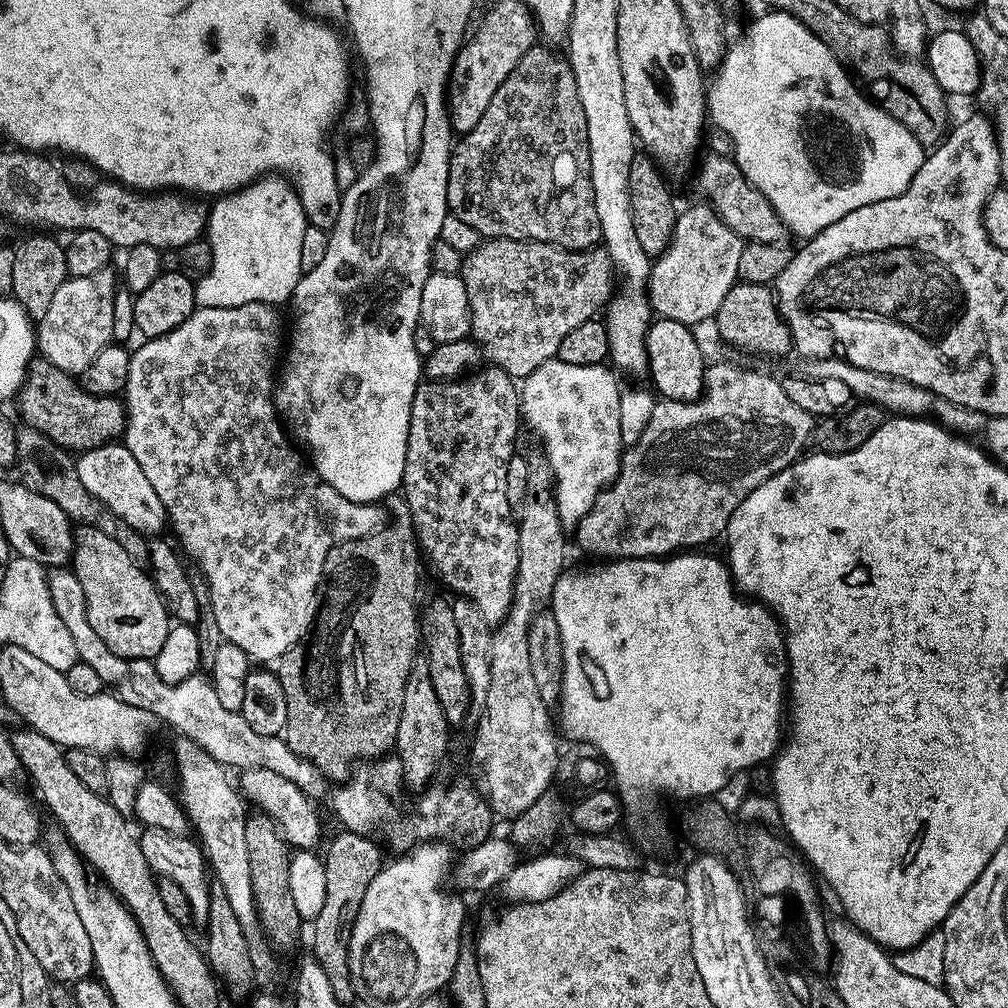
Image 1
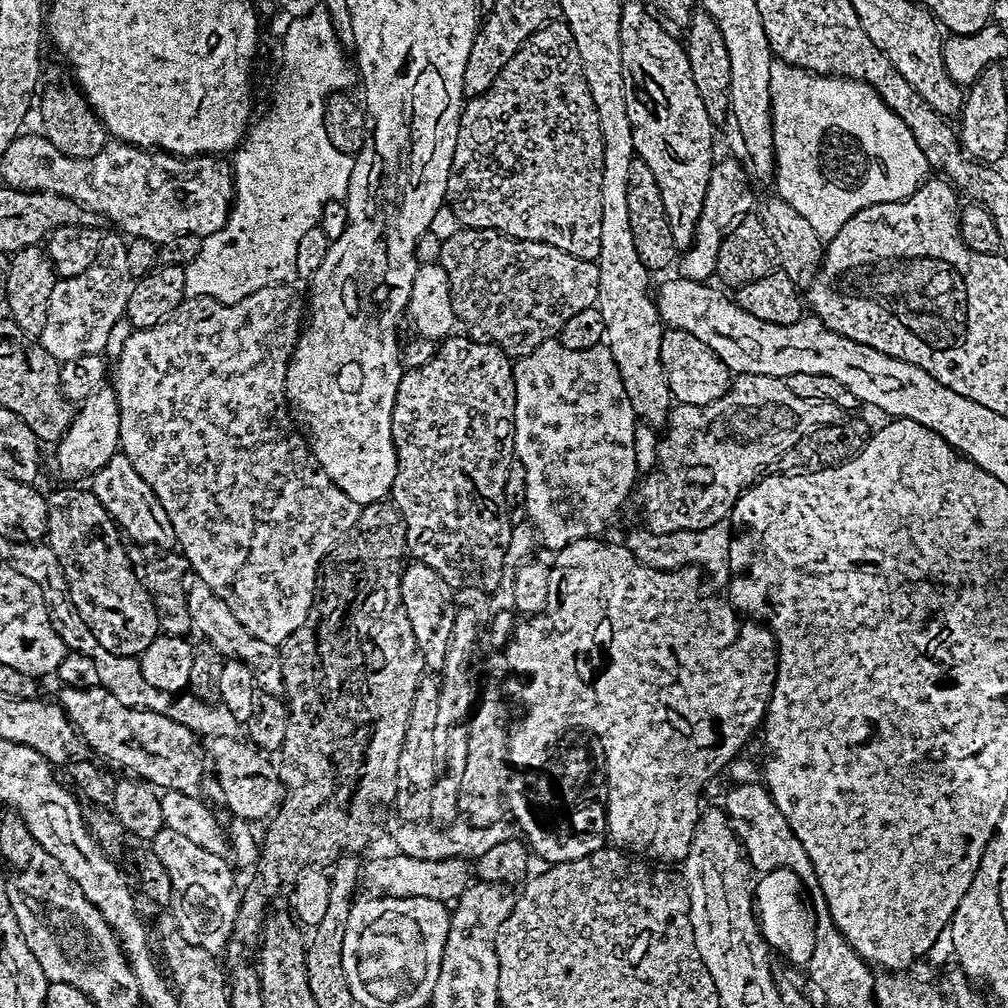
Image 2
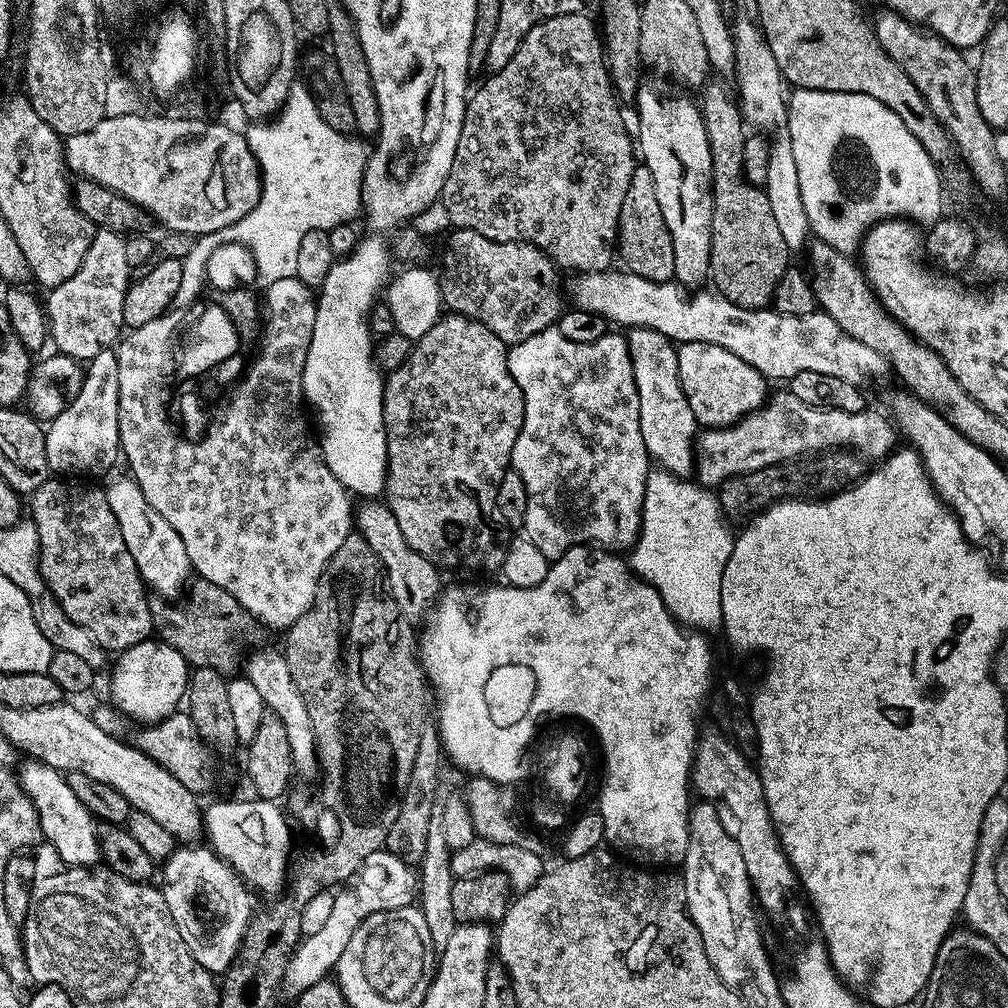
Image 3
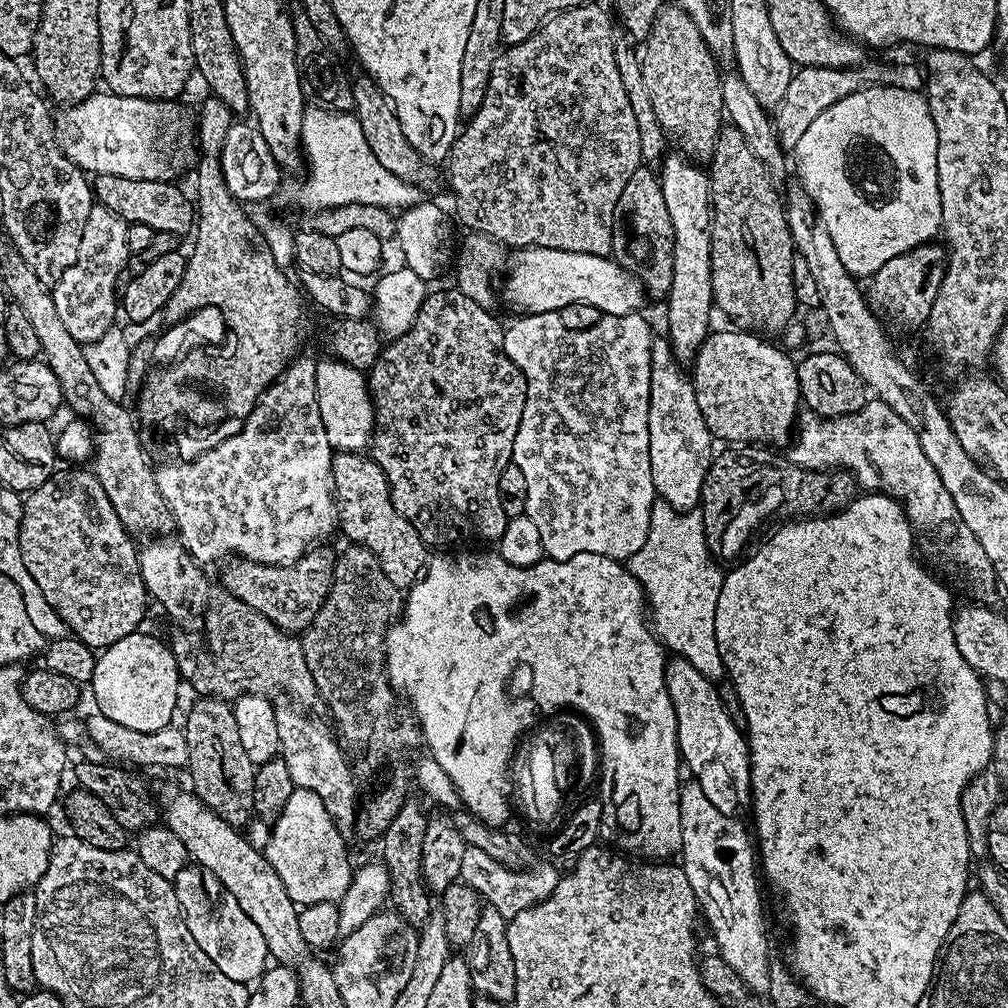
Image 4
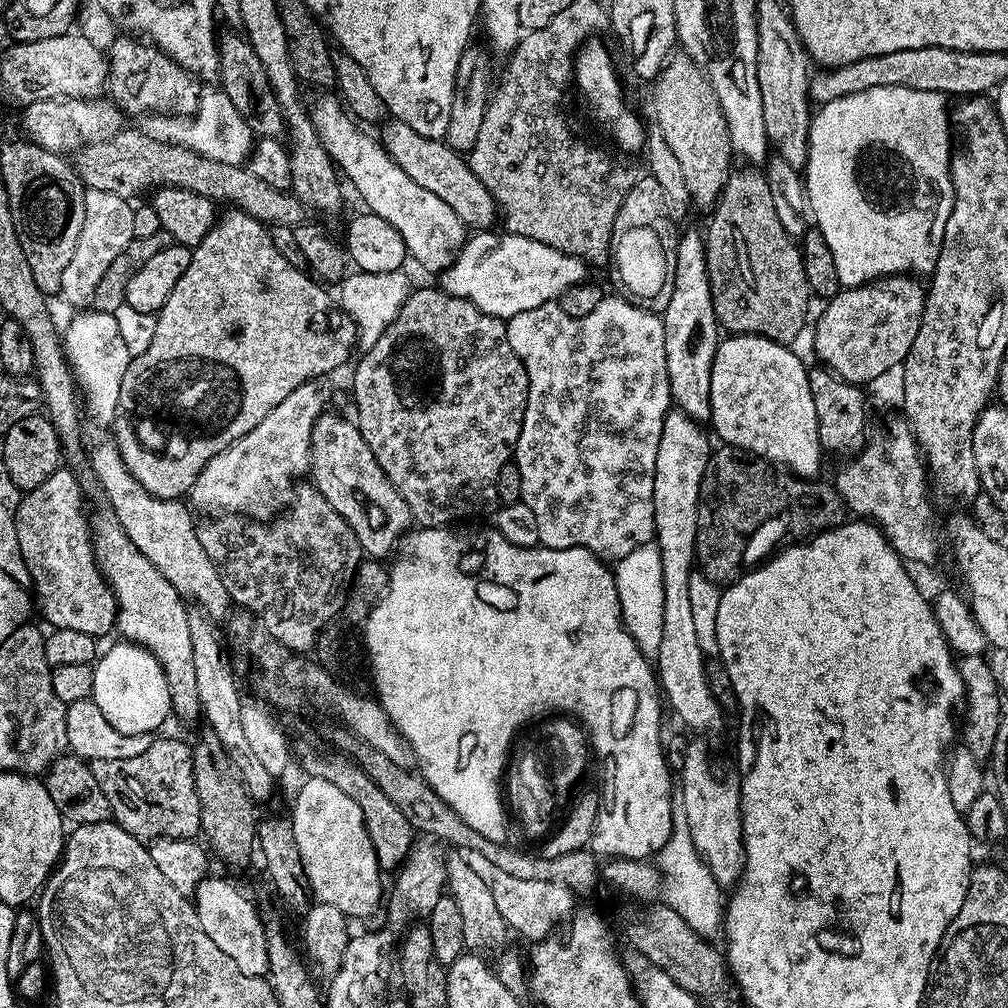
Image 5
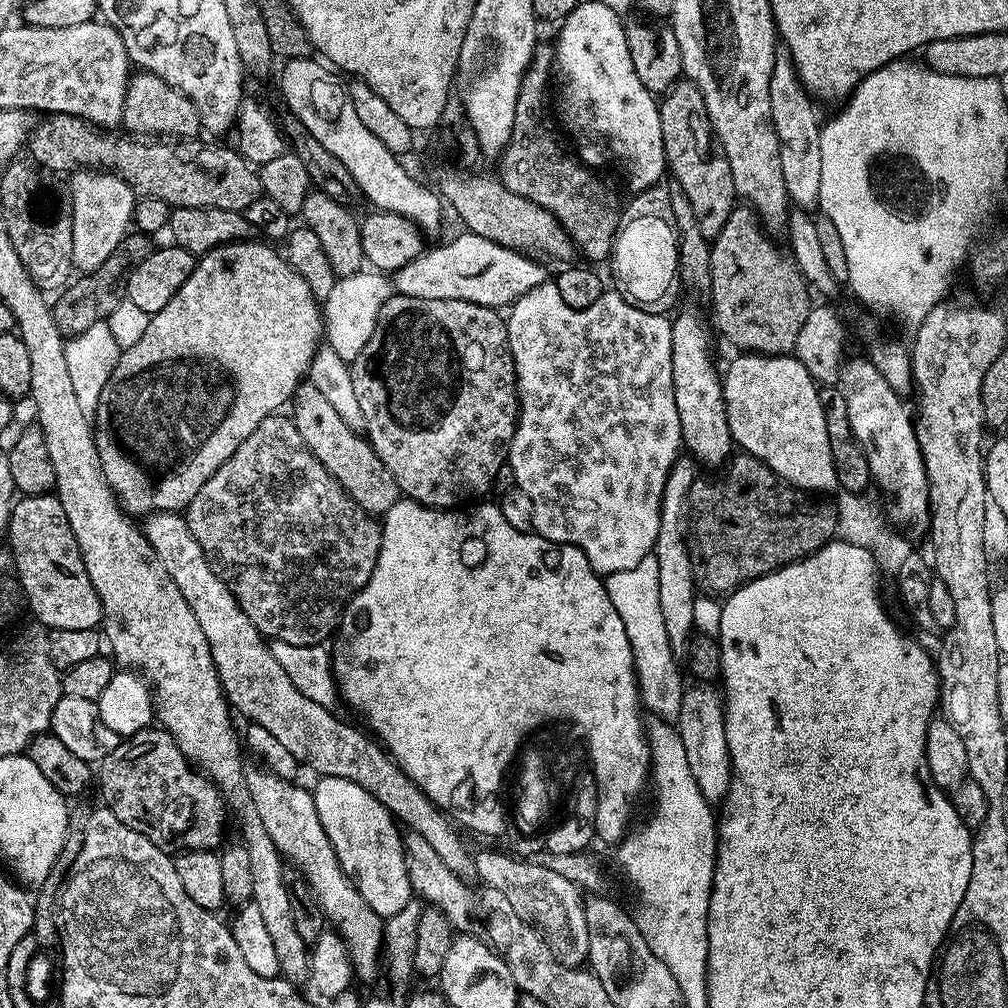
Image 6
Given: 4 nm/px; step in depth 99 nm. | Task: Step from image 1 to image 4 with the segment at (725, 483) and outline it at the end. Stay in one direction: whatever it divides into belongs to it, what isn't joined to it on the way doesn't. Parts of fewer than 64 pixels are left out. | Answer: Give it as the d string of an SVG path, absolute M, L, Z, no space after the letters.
M879 398L869 399L868 404L862 406L862 410L845 416L819 416L817 412L801 411L791 444L792 449L786 452L787 463L815 472L843 470L854 477L857 485L865 493L890 496L898 501L904 507L904 513L912 527L914 544L919 555L929 565L937 564L940 568L949 568L950 571L956 572L957 578L968 584L969 590L977 596L977 601L987 601L987 596L992 591L997 591L996 571L990 558L986 556L986 550L982 548L982 542L978 542L970 526L962 522L958 506L954 506L954 498L950 498L946 486L942 486L942 478L938 478L938 470L934 470L930 458L926 458L926 453L922 451L922 442L918 442L918 434L914 434L914 430L906 426L906 421L894 414L890 406L886 406L886 402Z

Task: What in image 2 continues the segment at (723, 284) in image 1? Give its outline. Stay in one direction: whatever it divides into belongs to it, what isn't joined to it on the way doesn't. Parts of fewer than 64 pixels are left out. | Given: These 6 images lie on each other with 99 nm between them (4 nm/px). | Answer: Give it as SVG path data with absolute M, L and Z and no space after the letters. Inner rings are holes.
M717 159L712 166L710 182L706 186L706 198L702 202L702 214L696 227L696 233L690 247L679 257L679 275L685 280L708 282L716 276L718 254L724 237L753 211L752 188L748 185L749 173L743 163L735 164L732 160ZM744 168L745 172L744 173ZM748 175L748 176L747 176ZM684 256L684 257L683 257Z

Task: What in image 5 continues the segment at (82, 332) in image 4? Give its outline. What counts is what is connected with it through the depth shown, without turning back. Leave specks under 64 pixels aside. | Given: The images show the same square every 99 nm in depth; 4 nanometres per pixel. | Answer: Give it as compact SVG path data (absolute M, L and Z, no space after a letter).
M92 188L85 191L84 217L82 218L82 230L78 234L78 246L74 246L74 254L70 257L70 266L66 266L66 270L62 270L62 286L59 290L59 295L64 296L65 302L73 304L76 310L91 305L94 294L98 290L98 282L102 282L107 268L110 267L110 262L114 262L114 258L118 258L118 254L122 254L125 246L132 241L134 236L134 214L132 210L133 205L118 194Z

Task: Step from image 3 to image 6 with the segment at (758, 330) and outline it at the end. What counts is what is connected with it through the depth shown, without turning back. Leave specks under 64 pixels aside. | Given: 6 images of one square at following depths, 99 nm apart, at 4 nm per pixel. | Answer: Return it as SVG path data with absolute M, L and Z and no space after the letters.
M464 230L461 233L449 244L444 244L441 248L429 247L396 269L395 291L401 296L461 300L504 310L515 304L518 297L545 283L544 268L540 265L543 263L539 259L473 232Z

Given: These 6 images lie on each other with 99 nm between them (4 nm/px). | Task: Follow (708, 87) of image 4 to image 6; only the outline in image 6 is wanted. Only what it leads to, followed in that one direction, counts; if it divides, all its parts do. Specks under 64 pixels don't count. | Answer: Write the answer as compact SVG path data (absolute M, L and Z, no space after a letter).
M681 78L677 80L669 92L663 93L660 105L660 125L662 126L662 146L667 171L672 172L671 179L682 186L686 198L690 198L690 206L694 210L694 218L698 218L698 230L709 238L715 238L726 226L726 218L730 218L732 209L737 207L738 197L734 178L730 170L730 162L714 147L712 135L712 123L708 121L706 114L706 102L702 102L702 90L694 86L691 80Z

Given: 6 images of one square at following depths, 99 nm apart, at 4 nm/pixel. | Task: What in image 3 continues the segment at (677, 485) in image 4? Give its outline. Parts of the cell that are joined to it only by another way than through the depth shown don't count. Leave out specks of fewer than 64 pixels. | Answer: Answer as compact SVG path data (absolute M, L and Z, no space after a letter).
M633 328L627 333L626 339L630 362L634 366L634 382L638 386L642 442L646 442L648 455L667 472L673 472L681 478L691 477L696 463L698 425L678 378L677 345L649 328Z

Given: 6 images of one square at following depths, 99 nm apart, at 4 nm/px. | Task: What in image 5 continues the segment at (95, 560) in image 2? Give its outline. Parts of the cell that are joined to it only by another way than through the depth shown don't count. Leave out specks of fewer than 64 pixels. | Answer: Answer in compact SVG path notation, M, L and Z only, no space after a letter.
M62 466L54 474L50 474L50 478L42 482L42 486L29 488L21 495L16 511L16 529L18 550L22 550L26 570L30 570L35 607L36 604L40 607L40 612L49 620L49 625L62 630L79 630L82 634L97 638L103 638L108 631L113 631L116 628L116 599L104 575L100 573L100 565L96 563L90 516L89 513L84 513L84 492L80 489L79 478L68 466Z

